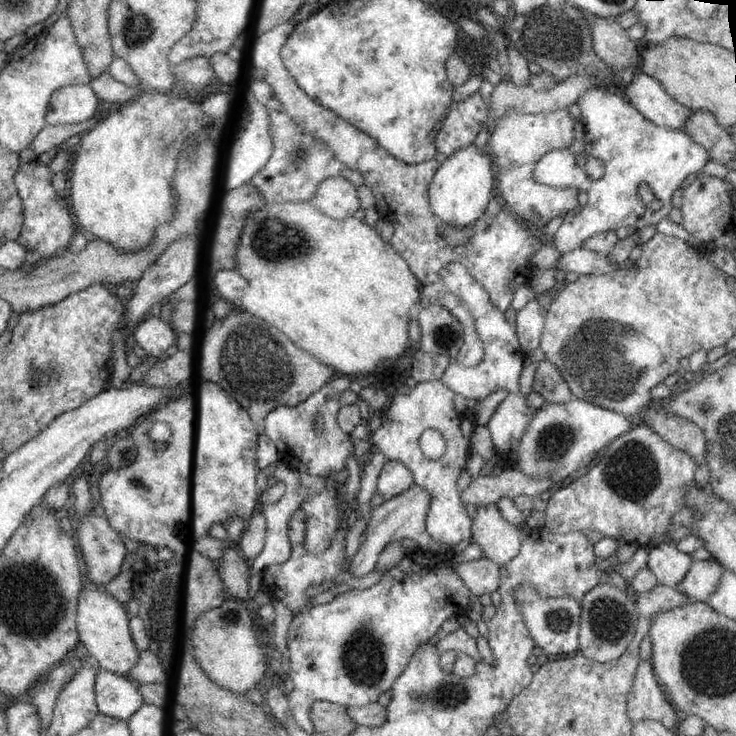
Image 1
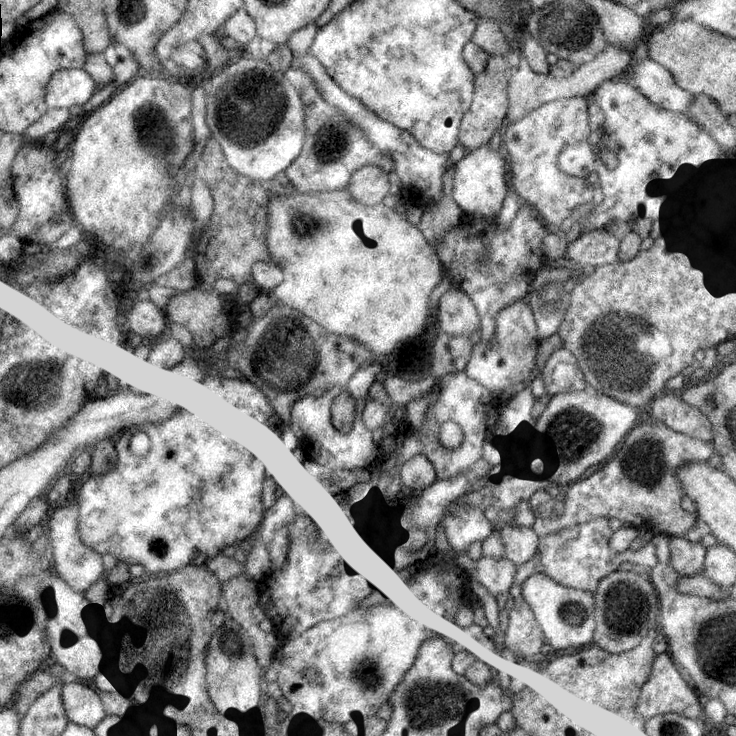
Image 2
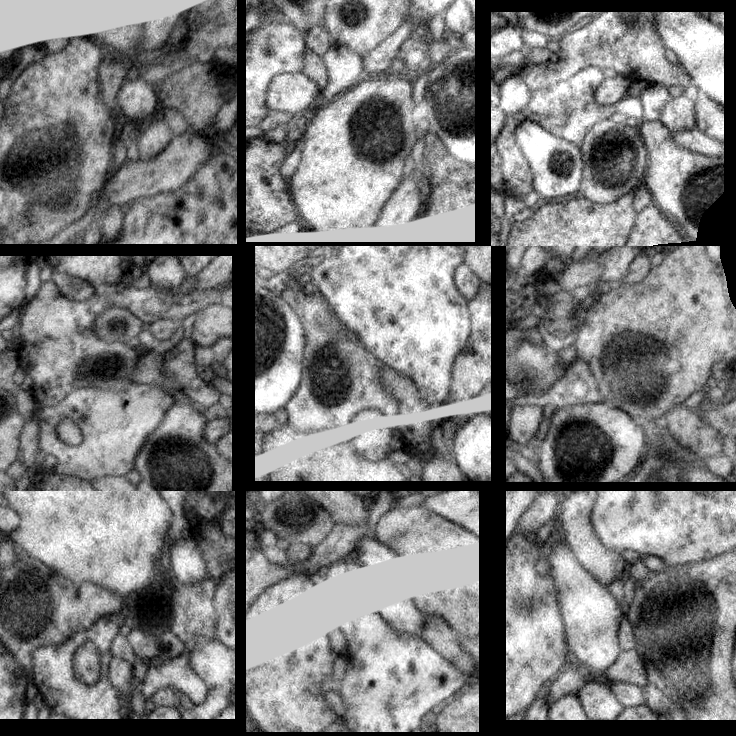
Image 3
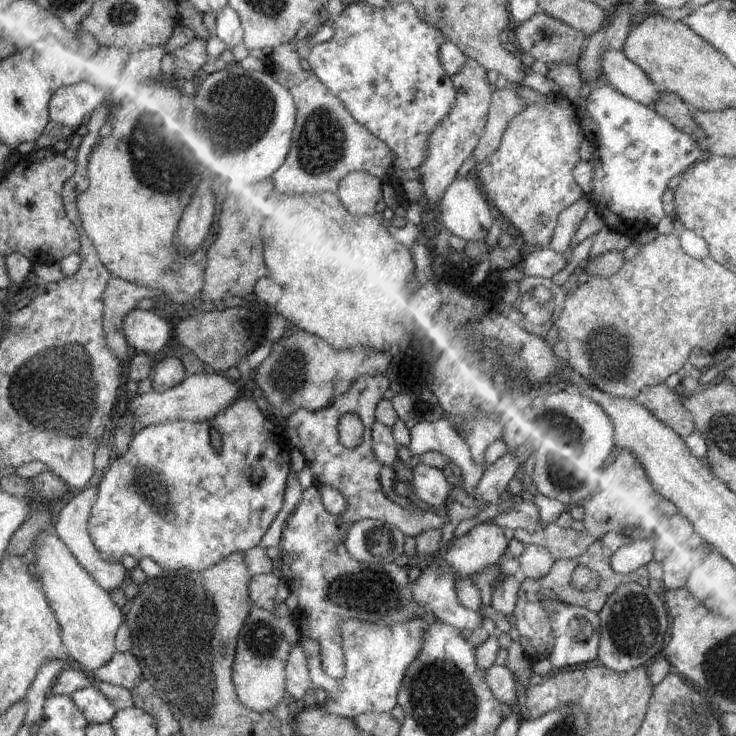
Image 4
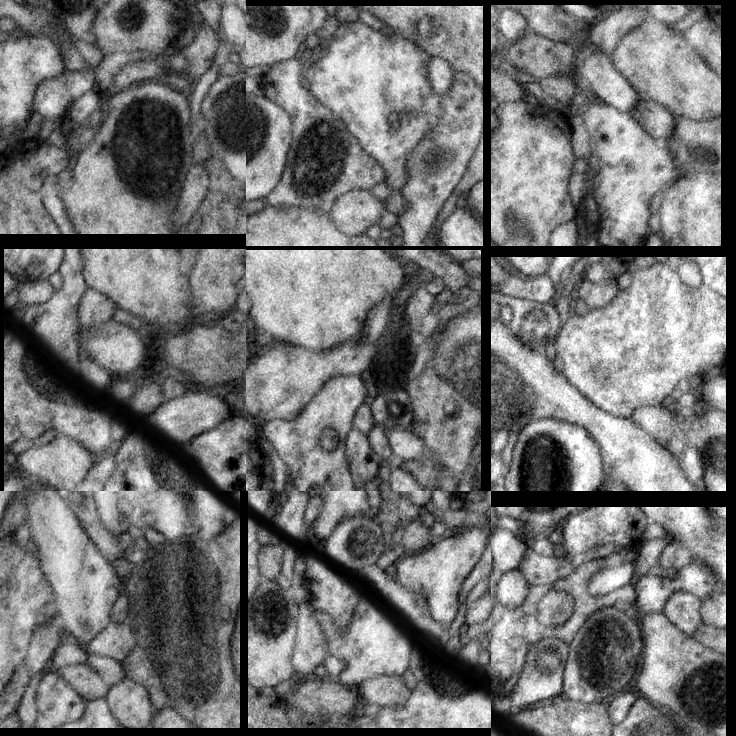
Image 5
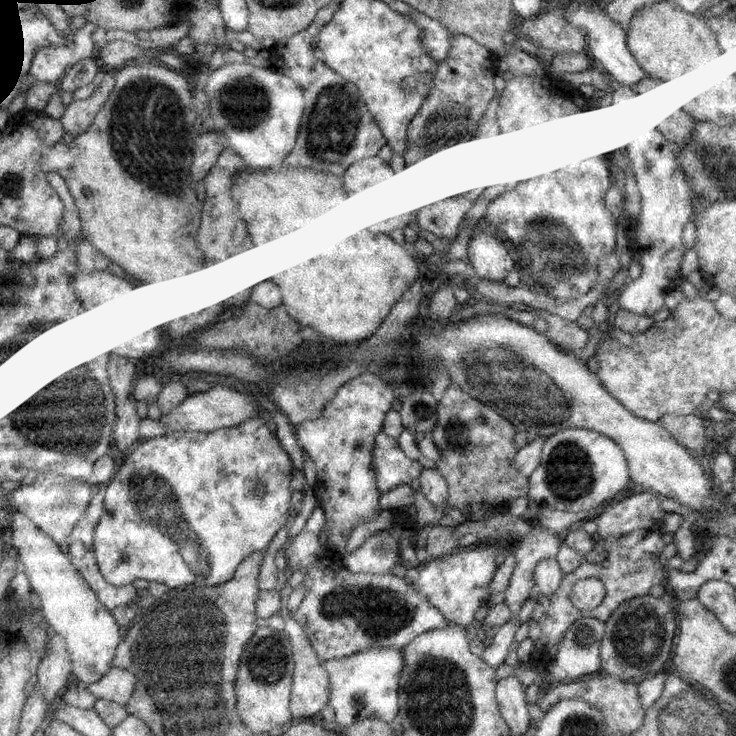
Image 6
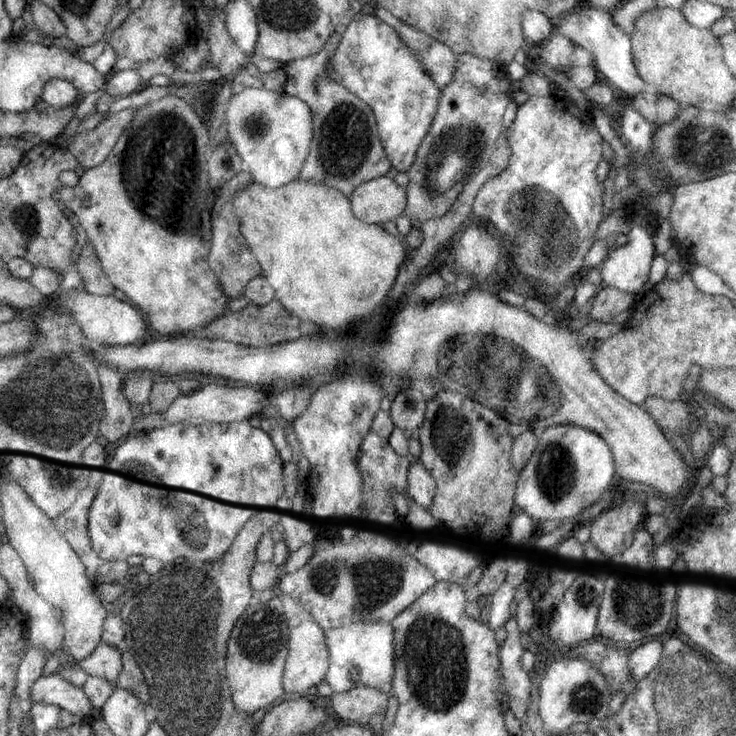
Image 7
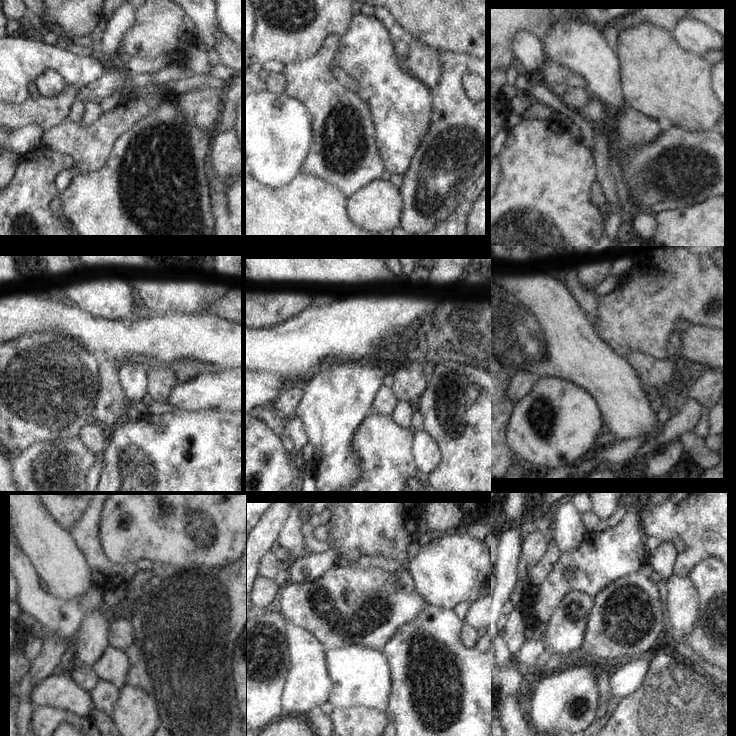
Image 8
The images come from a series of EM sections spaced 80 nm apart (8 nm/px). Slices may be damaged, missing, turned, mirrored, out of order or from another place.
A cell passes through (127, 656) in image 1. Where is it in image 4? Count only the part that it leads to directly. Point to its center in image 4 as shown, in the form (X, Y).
(89, 617)

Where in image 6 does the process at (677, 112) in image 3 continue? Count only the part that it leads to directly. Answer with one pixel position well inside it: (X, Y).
(720, 597)

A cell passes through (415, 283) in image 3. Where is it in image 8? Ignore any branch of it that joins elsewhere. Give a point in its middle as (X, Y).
(403, 108)

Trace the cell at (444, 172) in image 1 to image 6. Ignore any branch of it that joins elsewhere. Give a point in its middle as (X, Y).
(490, 258)

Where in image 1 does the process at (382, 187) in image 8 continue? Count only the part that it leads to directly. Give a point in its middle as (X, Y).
(337, 199)

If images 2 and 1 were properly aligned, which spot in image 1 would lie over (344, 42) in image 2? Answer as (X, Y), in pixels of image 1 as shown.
(317, 52)

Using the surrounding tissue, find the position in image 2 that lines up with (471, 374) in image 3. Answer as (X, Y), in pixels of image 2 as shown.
(474, 134)

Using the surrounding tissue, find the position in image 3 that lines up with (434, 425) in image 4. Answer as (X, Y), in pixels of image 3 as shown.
(175, 664)

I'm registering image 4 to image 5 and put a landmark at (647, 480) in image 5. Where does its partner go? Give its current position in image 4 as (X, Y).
(655, 456)

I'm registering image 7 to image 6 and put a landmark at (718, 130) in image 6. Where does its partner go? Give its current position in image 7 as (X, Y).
(709, 118)

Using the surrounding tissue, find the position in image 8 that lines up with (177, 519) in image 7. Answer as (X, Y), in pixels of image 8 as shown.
(184, 522)

